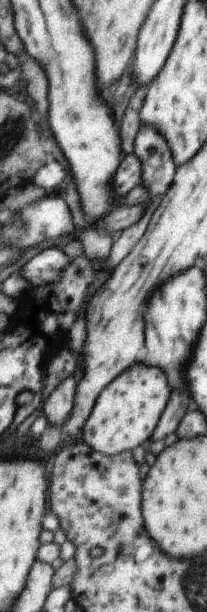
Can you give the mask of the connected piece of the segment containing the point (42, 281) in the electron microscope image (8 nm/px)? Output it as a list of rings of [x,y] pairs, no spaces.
[[[59,247],[41,250],[31,258],[19,271],[33,286],[47,285],[51,281],[59,281],[63,269],[71,263]]]

